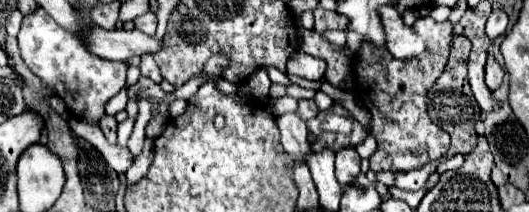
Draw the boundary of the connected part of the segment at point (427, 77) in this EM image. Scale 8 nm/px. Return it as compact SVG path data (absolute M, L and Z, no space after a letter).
M426 16L416 20L414 30L426 40L426 50L414 58L398 60L388 52L374 52L374 48L362 48L362 52L358 52L358 56L354 58L354 94L356 98L360 94L360 102L372 116L370 132L378 142L378 150L370 158L372 172L414 170L424 162L442 158L448 152L450 136L428 118L426 96L448 62L454 40L454 24L450 20L436 22Z

